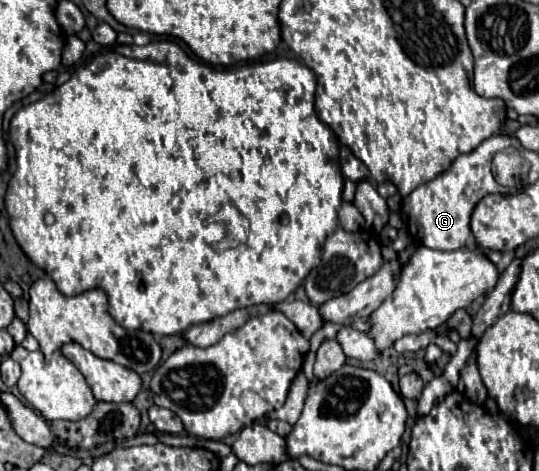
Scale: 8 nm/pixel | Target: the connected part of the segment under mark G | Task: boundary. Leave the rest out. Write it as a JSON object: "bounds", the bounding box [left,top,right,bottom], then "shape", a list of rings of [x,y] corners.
{"bounds":[409,136,521,250],"shape":[[[491,136],[483,140],[473,152],[461,154],[449,170],[439,174],[435,180],[421,184],[409,194],[413,218],[413,240],[433,250],[459,250],[471,236],[469,218],[475,204],[487,194],[511,194],[511,188],[505,188],[495,182],[491,174],[491,160],[499,150],[507,146],[521,146],[513,136]]]}

